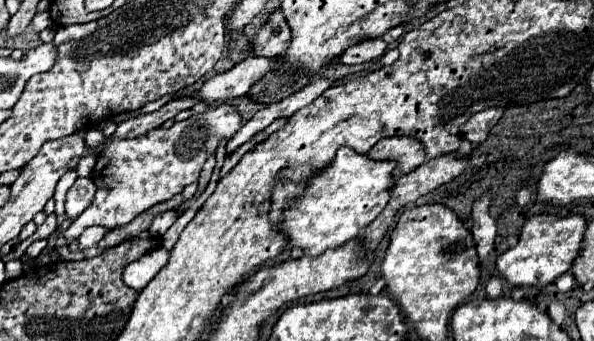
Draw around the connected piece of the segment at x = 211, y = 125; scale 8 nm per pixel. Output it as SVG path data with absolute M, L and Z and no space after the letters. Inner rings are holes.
M221 103L203 113L193 113L185 121L175 121L169 129L157 127L151 131L151 135L143 137L143 141L141 137L113 139L113 143L109 143L109 147L105 147L105 151L97 157L91 173L91 179L97 185L93 203L63 233L67 245L73 239L79 239L79 235L91 225L101 225L107 229L123 227L155 203L167 201L181 193L187 185L199 179L205 159L217 151L219 143L229 141L241 129L241 125L243 121L237 107Z

